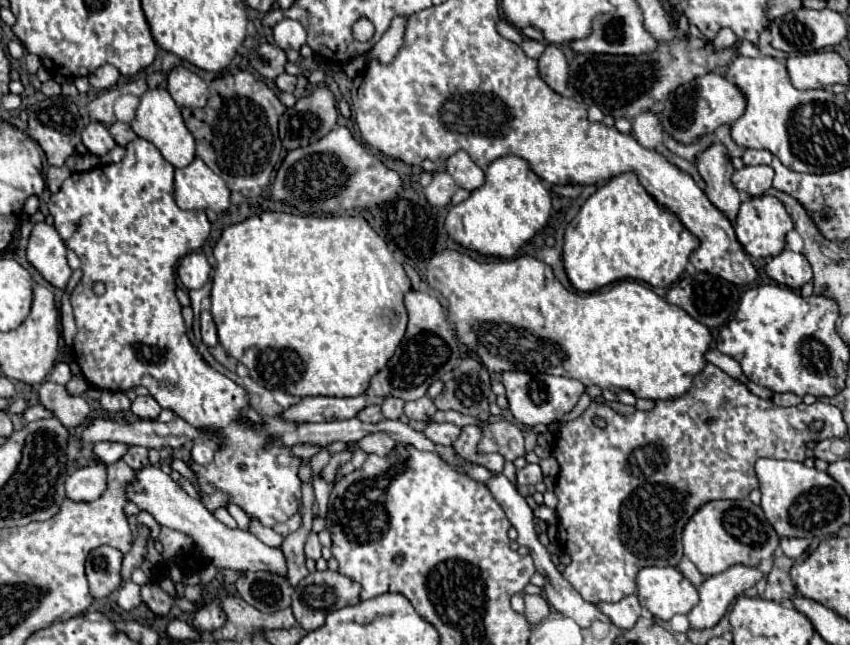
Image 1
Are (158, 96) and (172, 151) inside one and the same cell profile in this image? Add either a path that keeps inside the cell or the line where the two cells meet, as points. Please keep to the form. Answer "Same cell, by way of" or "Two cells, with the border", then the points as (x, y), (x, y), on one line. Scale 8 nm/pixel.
Same cell, by way of (156, 124), (165, 138), (172, 144)

